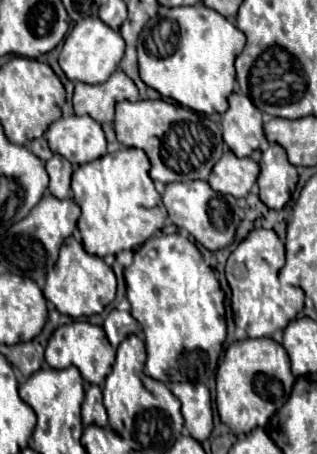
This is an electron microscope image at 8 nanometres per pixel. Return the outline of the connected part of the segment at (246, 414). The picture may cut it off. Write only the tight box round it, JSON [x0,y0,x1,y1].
[216,337,294,437]

